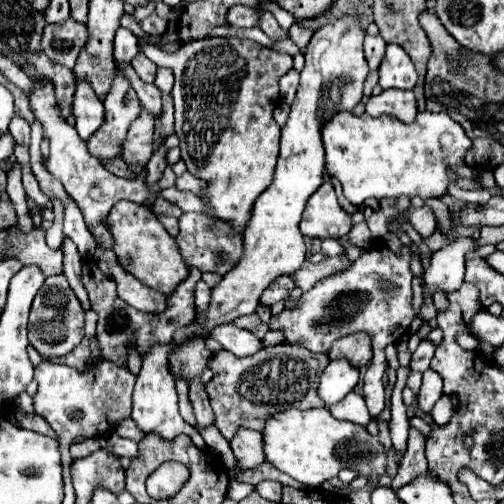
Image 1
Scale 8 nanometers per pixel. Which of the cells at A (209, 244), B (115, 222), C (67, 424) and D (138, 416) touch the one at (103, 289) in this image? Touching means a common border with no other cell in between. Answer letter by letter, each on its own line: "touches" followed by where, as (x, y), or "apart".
A: touches (196, 268)
B: touches (180, 281)
C: touches (113, 364)
D: touches (154, 345)

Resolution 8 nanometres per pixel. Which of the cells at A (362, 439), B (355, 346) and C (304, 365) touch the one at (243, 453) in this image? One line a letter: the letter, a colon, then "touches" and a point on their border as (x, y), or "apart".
A: touches (262, 445)
B: apart
C: touches (244, 426)

